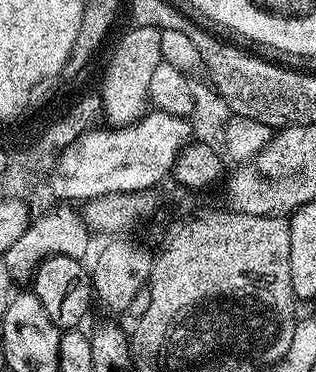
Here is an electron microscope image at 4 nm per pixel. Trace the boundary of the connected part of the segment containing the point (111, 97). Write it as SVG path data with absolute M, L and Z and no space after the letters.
M132 27L119 40L111 61L107 64L107 73L103 76L102 115L108 125L123 128L137 121L149 108L148 98L150 76L163 62L161 54L161 31L153 27Z

